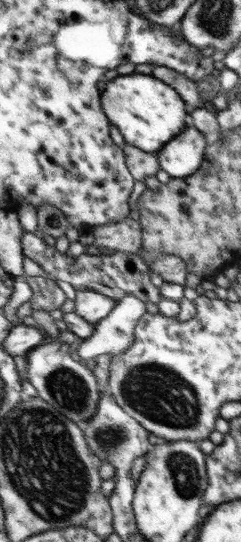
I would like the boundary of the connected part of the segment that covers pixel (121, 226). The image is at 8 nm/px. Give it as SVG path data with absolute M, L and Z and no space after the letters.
M132 217L97 226L94 228L94 236L94 245L116 252L139 254L143 246L141 222Z

